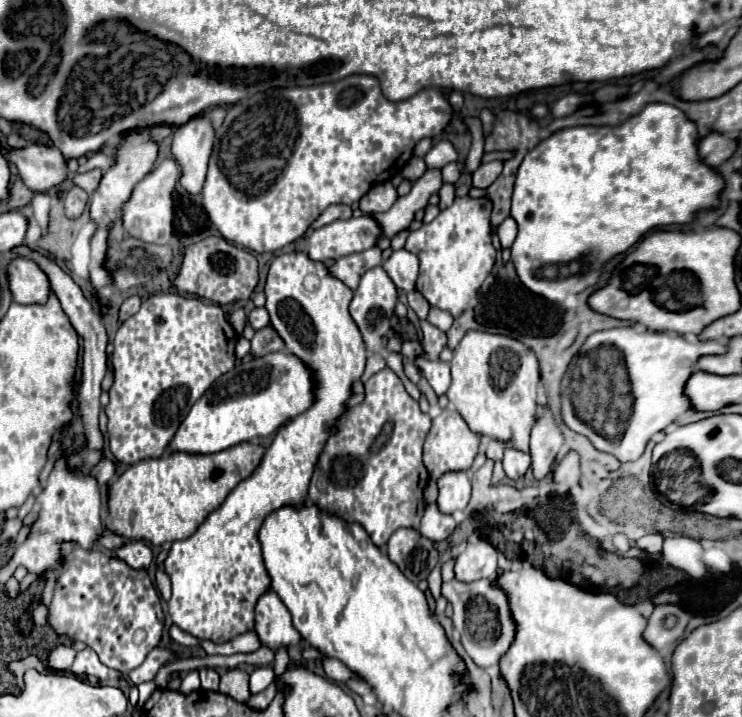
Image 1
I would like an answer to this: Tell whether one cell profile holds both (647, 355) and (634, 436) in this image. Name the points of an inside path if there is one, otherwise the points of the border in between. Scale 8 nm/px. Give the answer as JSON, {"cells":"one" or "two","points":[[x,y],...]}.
{"cells":"one","points":[[656,356]]}

